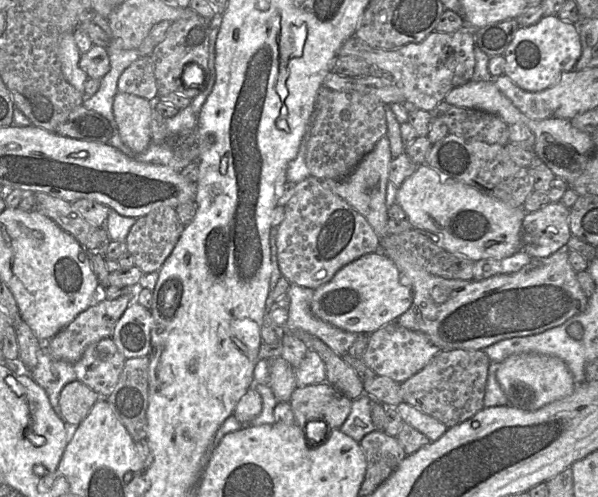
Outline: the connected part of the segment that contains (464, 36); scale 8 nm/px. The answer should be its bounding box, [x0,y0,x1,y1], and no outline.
[339,25,476,111]

